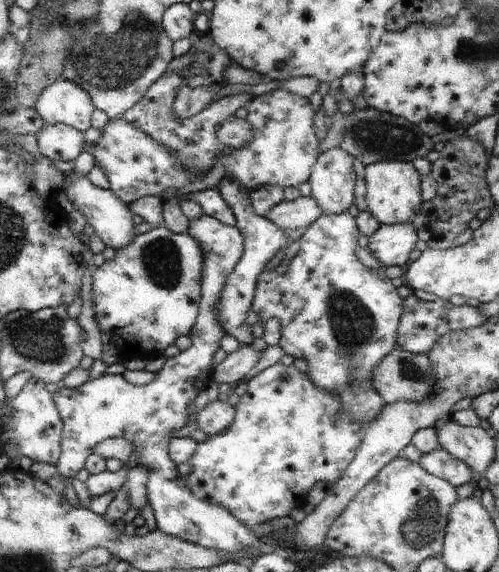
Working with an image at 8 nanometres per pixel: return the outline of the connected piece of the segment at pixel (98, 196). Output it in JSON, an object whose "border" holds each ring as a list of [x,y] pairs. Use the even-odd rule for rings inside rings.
{"border":[[[70,173],[63,175],[61,190],[74,205],[75,209],[81,212],[86,222],[94,229],[104,245],[111,247],[113,251],[120,251],[130,245],[130,241],[136,239],[136,223],[134,215],[128,204],[121,201],[111,190],[104,190],[96,187],[86,175]]]}

